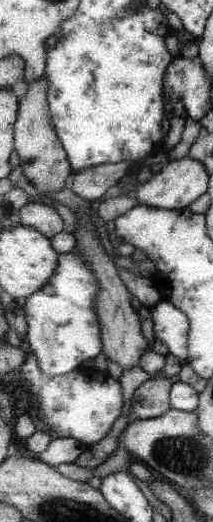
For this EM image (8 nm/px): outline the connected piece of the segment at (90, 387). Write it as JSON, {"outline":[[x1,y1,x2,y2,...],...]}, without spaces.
{"outline":[[29,355,20,366,19,373,25,387,37,399,38,416,42,424,48,424,50,433,61,438,75,438,91,448,111,432,111,426,121,415,121,387,117,379,95,380,87,378,79,369,51,377,36,364,35,355]]}

